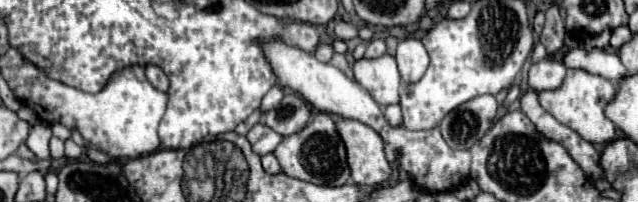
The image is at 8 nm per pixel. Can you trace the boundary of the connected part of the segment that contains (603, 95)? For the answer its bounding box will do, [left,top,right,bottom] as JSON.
[539,70,617,144]

